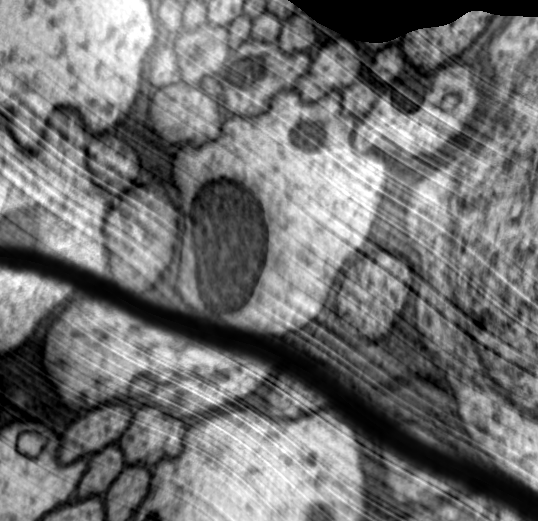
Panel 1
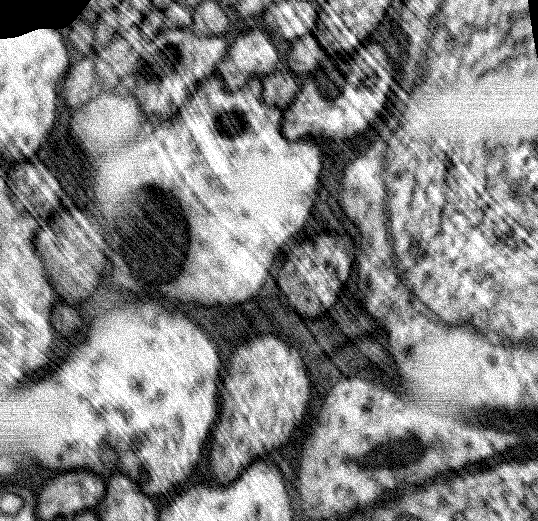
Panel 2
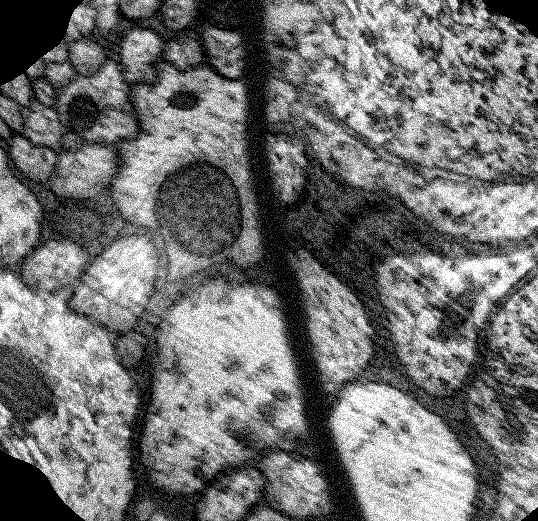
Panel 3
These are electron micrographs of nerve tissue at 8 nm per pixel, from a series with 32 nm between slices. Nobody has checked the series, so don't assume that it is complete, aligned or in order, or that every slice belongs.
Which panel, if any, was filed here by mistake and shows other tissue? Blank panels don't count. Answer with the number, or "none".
none

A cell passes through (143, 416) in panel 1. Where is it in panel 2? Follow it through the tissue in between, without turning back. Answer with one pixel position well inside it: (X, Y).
(129, 514)

